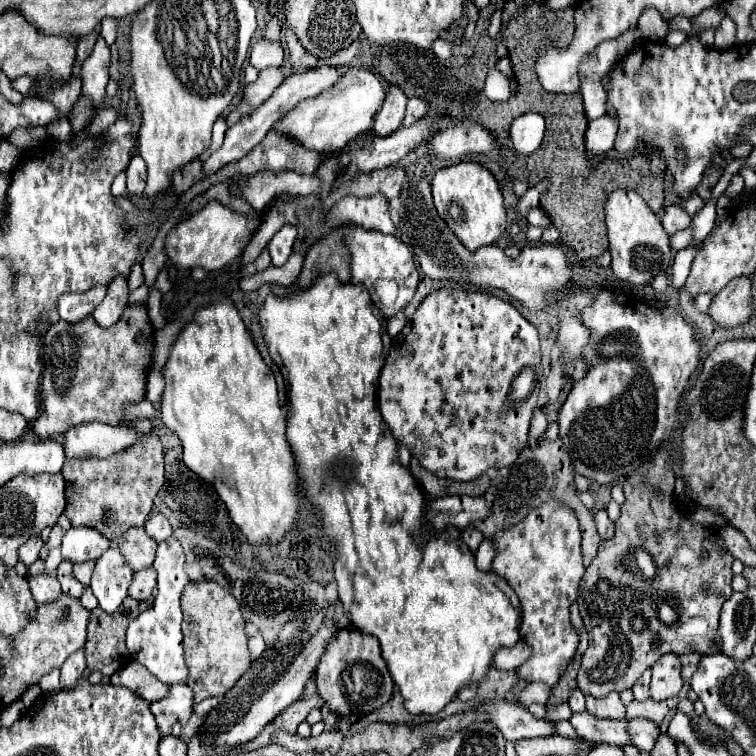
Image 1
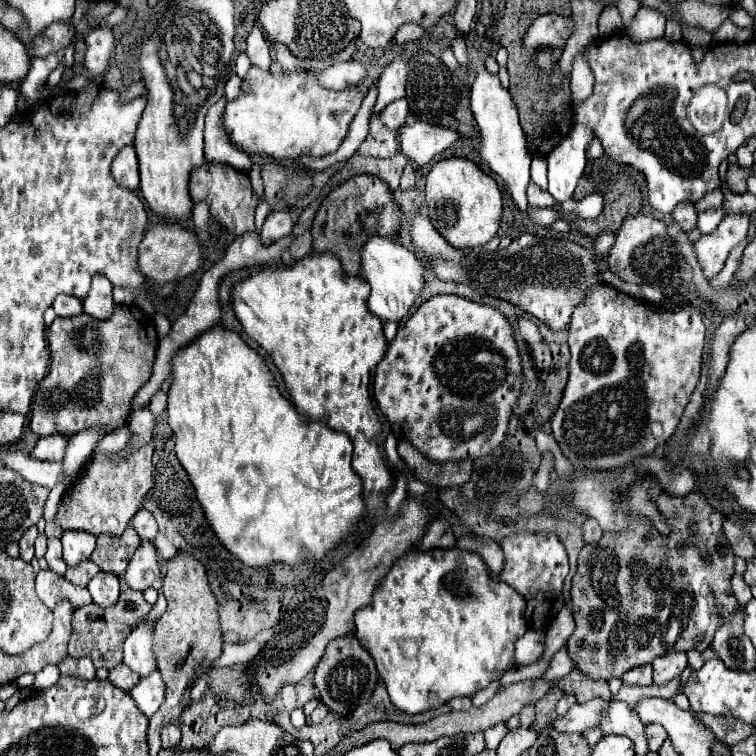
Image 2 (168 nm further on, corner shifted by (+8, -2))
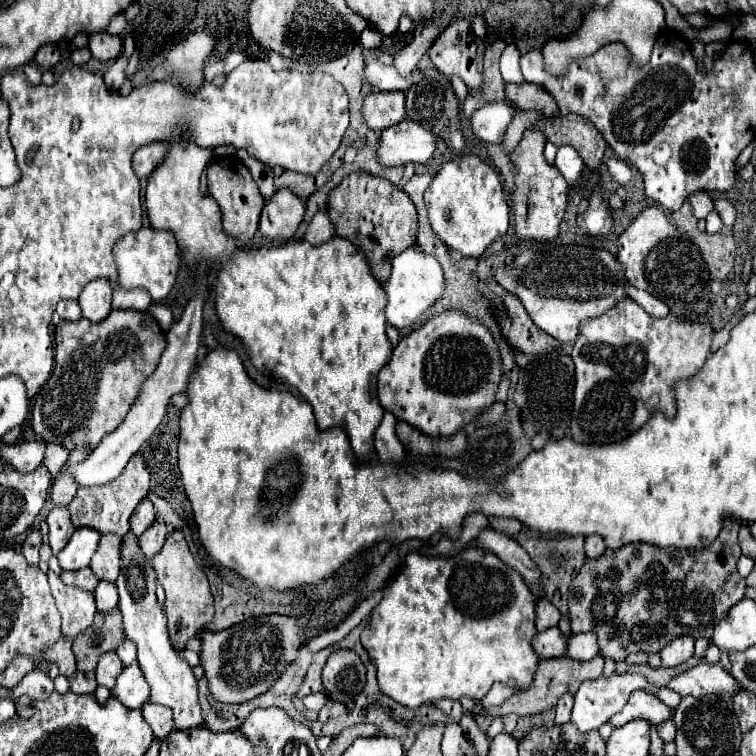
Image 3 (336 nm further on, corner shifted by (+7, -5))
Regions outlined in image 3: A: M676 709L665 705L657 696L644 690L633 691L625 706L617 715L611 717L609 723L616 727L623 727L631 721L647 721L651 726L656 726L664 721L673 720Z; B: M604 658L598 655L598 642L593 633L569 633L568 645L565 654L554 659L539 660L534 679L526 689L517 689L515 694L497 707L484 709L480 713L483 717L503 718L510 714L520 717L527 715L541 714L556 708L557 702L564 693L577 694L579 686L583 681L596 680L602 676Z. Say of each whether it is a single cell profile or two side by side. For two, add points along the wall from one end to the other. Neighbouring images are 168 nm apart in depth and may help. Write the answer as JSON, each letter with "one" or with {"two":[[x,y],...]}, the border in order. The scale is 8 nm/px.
{"A":"one","B":{"two":[[564,655],[569,659],[579,661],[590,660],[597,655]]}}

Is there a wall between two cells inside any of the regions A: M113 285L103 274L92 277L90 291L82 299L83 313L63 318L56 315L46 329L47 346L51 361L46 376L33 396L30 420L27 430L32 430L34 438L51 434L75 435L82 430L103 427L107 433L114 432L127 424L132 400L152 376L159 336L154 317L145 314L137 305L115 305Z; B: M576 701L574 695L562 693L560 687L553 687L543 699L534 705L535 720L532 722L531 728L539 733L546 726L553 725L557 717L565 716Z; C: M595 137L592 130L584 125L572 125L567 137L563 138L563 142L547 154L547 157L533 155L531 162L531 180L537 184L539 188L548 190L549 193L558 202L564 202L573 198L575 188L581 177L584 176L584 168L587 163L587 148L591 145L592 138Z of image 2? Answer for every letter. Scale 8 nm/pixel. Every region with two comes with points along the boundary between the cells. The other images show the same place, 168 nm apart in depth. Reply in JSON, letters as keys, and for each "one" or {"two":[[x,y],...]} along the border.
{"A":{"two":[[115,305],[113,311],[106,319],[98,319],[88,313],[83,313]]},"B":{"two":[[563,693],[554,706],[557,716]]},"C":{"two":[[547,157],[547,173],[548,189]]}}

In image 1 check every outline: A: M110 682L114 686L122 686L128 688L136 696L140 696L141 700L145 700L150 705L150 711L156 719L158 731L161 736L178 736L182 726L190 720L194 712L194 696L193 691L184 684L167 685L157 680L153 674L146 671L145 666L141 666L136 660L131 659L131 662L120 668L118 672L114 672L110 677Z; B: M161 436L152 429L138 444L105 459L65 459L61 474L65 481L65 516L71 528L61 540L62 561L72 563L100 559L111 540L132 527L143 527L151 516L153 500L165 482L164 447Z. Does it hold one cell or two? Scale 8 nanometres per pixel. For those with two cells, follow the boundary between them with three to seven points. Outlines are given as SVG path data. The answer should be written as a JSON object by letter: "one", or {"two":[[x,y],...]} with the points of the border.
{"A":{"two":[[169,685],[166,696],[149,704]]},"B":{"two":[[71,527],[80,525],[93,527],[110,541]]}}

